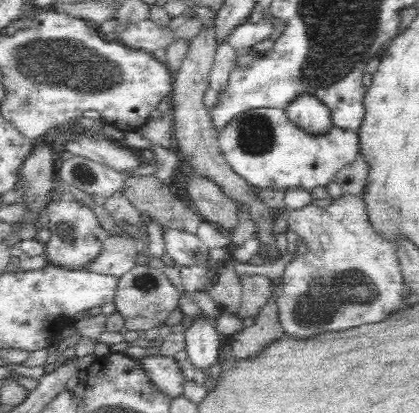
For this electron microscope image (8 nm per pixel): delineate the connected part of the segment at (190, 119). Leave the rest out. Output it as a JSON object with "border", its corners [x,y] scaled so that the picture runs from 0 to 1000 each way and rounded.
{"border":[[[492,48],[477,73],[477,82],[449,107],[449,128],[439,140],[437,155],[427,174],[418,179],[411,199],[408,262],[413,264],[413,356],[418,368],[437,375],[437,383],[456,397],[461,416],[475,424],[489,424],[499,433],[508,433],[518,450],[527,453],[527,462],[556,482],[566,494],[585,496],[589,511],[599,516],[599,530],[613,540],[616,559],[609,576],[623,586],[613,617],[644,625],[644,634],[654,634],[668,625],[666,605],[659,598],[659,581],[652,574],[652,530],[642,501],[609,477],[599,462],[599,448],[575,431],[547,402],[547,395],[530,375],[520,356],[518,308],[508,303],[504,274],[484,252],[484,232],[499,208],[499,174],[508,160],[513,121],[518,116],[513,85],[513,53],[496,63]]]}

